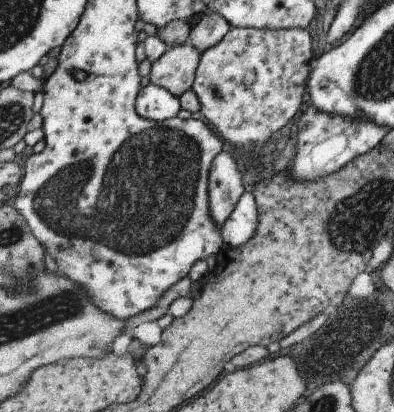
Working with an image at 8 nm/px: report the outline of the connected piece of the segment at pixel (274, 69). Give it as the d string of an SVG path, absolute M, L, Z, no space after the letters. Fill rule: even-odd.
M230 27L223 39L201 53L190 89L197 97L199 112L205 121L215 127L216 135L229 143L235 151L235 161L238 161L238 157L246 156L243 158L243 173L249 169L260 171L260 165L269 158L272 145L269 138L298 111L297 107L300 106L305 91L305 79L311 69L309 62L313 58L310 40L307 31L300 28L269 30ZM249 73L251 81L245 83L243 75Z

